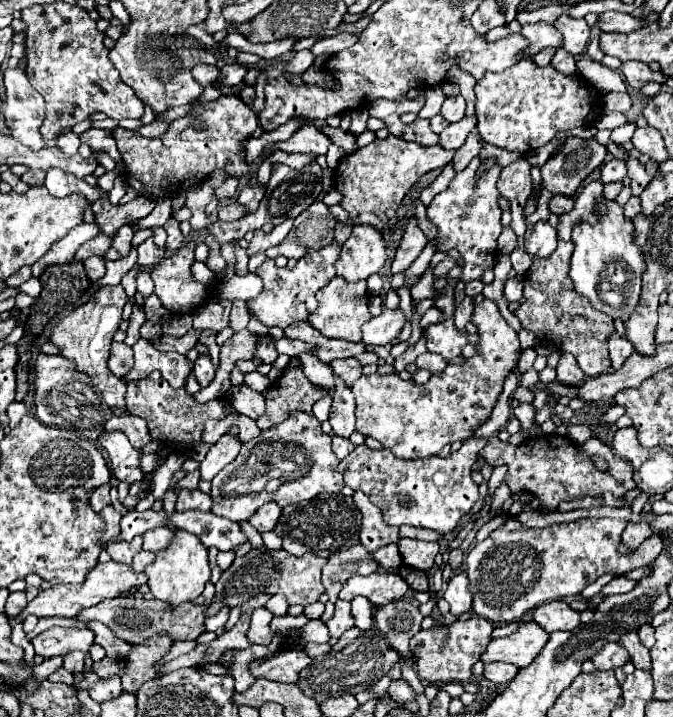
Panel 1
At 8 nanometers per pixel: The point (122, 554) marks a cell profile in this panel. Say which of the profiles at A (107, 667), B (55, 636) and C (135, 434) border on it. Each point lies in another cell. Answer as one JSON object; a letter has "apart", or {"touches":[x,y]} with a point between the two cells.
{"A":"apart","B":"apart","C":"apart"}

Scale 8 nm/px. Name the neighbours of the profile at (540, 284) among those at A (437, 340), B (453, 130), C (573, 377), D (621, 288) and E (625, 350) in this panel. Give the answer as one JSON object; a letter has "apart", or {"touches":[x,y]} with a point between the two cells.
{"A":"apart","B":"apart","C":{"touches":[576,362]},"D":{"touches":[578,291]},"E":{"touches":[608,350]}}

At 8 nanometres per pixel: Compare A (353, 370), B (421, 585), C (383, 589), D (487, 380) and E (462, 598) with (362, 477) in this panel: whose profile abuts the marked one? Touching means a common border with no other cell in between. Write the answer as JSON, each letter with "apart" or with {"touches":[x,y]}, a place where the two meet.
{"A":"apart","B":"apart","C":"apart","D":{"touches":[405,458]},"E":"apart"}

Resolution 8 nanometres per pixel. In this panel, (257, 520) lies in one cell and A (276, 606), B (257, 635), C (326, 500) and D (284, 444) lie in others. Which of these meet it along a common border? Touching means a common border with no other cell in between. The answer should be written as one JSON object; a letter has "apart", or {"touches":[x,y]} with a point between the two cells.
{"A":"apart","B":"apart","C":{"touches":[278,519]},"D":{"touches":[266,503]}}

